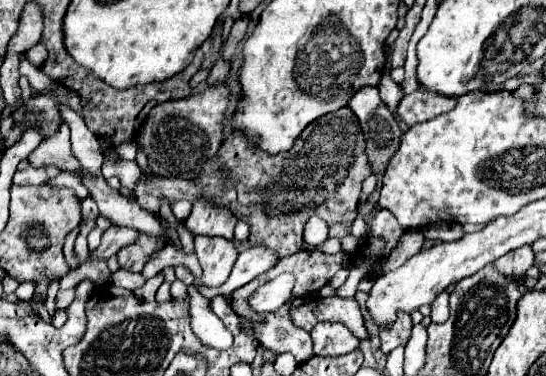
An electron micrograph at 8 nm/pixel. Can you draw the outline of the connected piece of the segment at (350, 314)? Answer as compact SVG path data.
M329 296L329 298L307 300L301 306L291 308L289 316L291 316L291 322L303 330L313 330L313 326L319 322L341 322L343 326L349 328L353 336L369 338L355 298Z

